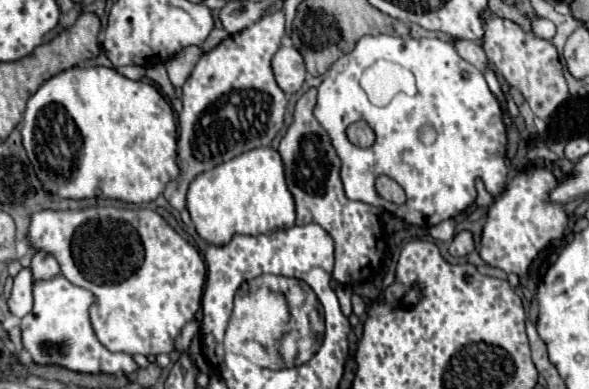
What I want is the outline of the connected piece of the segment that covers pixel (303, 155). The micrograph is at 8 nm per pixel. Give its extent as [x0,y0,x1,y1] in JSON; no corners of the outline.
[279,90,385,286]

